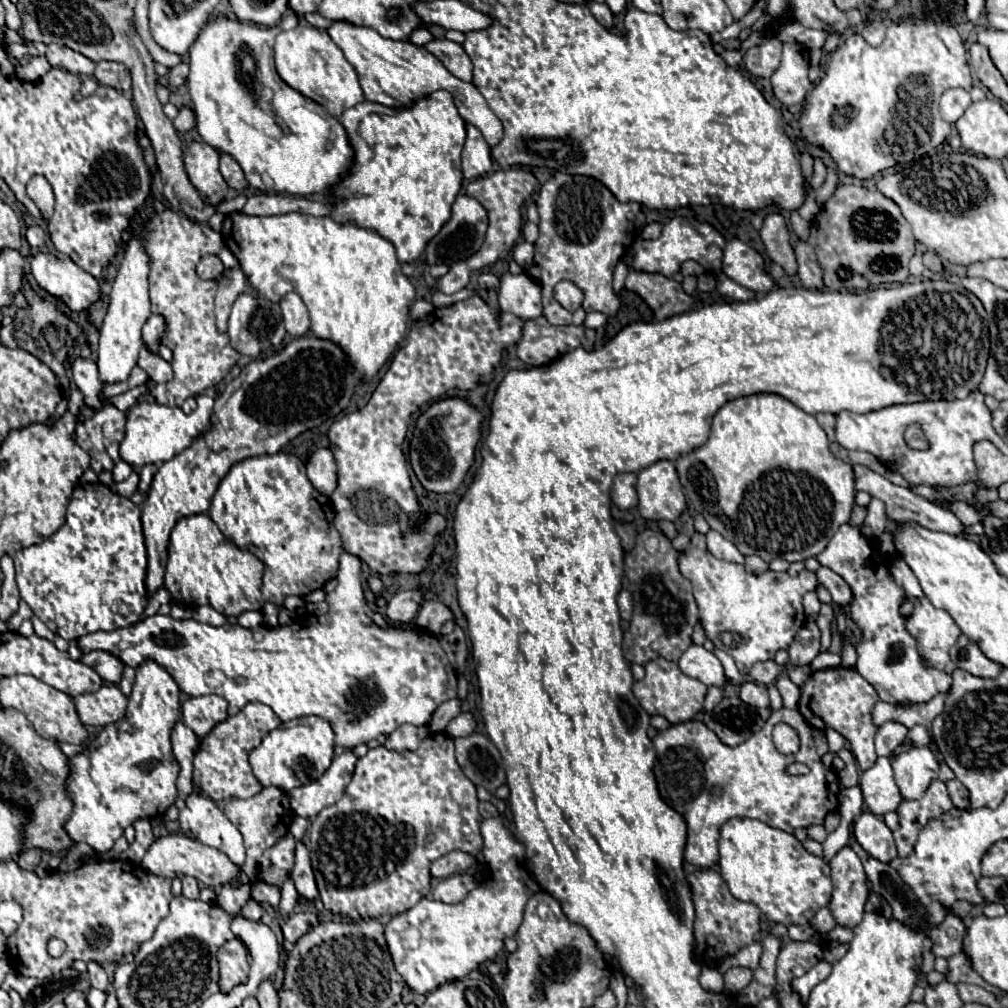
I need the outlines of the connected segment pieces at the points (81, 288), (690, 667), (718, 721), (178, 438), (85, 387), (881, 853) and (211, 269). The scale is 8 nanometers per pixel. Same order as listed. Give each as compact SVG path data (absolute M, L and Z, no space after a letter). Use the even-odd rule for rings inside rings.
M37 253L29 265L37 283L47 293L63 299L73 311L89 309L99 299L97 279L77 267L69 257L59 259L53 253Z
M691 645L679 659L679 669L693 677L699 679L705 685L715 685L715 687L725 687L727 685L727 677L723 673L723 665L719 663L719 659L707 651L701 645Z
M723 697L713 711L701 713L699 719L715 731L725 745L731 747L747 741L765 725L759 711L743 703L739 697Z
M199 395L197 398L197 409L185 415L179 407L167 407L159 403L137 403L131 407L131 413L127 415L127 429L125 439L119 447L119 453L123 461L127 461L131 467L143 467L147 463L161 465L163 461L169 461L183 449L187 449L207 427L211 427L211 411L213 411L213 397Z
M77 357L73 363L73 381L83 393L83 401L87 407L99 409L101 405L105 405L105 399L101 395L103 381L99 379L99 371L93 361L85 361Z
M865 811L855 819L855 839L857 843L875 859L889 863L897 857L897 847L893 841L893 833L885 825L881 817Z
M205 255L197 265L197 275L201 279L219 279L223 273L223 263L217 255Z

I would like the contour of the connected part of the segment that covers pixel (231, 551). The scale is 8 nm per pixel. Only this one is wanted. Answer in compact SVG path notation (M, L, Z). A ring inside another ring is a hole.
M207 513L179 519L169 539L169 561L165 573L165 589L173 601L181 605L209 605L223 615L239 617L245 611L263 609L261 595L263 563L249 551L235 547L215 525Z

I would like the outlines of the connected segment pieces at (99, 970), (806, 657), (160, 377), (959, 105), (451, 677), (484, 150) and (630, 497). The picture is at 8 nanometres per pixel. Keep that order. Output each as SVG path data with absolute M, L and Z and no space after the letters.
M89 961L87 963L87 971L91 975L91 985L101 989L101 991L105 991L105 993L109 993L109 977L107 977L105 969L99 963L91 963Z
M811 619L803 625L803 629L795 635L791 647L789 647L789 665L793 667L801 667L801 665L809 665L817 653L819 653L819 627L817 623Z
M143 347L141 355L139 355L139 367L147 371L147 375L151 377L151 381L155 383L167 383L173 379L173 371L171 365L161 359L159 355L153 355L147 347Z
M955 87L955 89L947 89L941 95L941 103L939 103L939 113L947 123L955 123L965 109L971 105L971 97L965 89Z
M343 553L339 557L337 587L331 593L327 593L327 599L329 599L329 613L321 617L305 613L295 623L279 629L269 629L265 625L245 629L241 625L231 623L211 627L193 619L177 621L169 615L153 615L125 629L115 629L109 633L105 631L89 633L79 639L79 647L83 651L91 649L109 651L131 667L141 665L145 659L153 659L163 669L169 671L169 675L177 681L183 693L193 697L209 693L225 697L229 703L227 709L229 715L235 715L247 703L259 701L271 707L281 721L291 721L301 715L321 717L331 723L335 731L335 745L347 749L377 739L379 735L389 735L403 723L427 725L431 721L433 711L443 701L457 697L455 669L447 661L445 651L441 649L437 637L417 629L383 631L373 623L361 587L361 559L357 555Z
M467 125L467 139L461 153L461 171L465 179L477 179L491 171L491 147L483 139L481 131L473 125Z
M619 473L619 475L615 475L611 499L619 509L631 509L631 507L637 505L635 483L637 483L635 473Z

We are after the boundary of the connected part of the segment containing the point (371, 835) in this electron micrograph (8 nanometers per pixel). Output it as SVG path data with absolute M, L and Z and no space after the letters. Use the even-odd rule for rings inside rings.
M431 733L427 739L423 739L423 743L415 749L415 751L389 751L385 747L377 747L377 749L369 749L365 757L359 757L357 763L355 763L355 771L351 775L351 781L347 783L345 787L345 793L343 797L331 805L331 807L325 807L317 817L315 821L311 823L311 833L309 833L309 839L311 839L311 865L313 865L313 871L315 871L315 881L317 881L317 889L319 889L319 897L325 905L327 911L331 913L339 913L339 915L345 915L353 921L359 921L359 919L379 919L379 917L393 917L393 915L399 915L407 909L411 909L421 897L427 897L427 893L431 891L431 873L429 873L429 867L435 859L443 857L445 853L449 851L465 851L465 853L471 853L471 855L477 855L483 847L483 839L481 839L481 815L477 811L477 805L479 805L479 799L477 799L477 789L475 785L463 775L461 767L457 765L455 761L455 747L453 747L453 739L445 733Z

